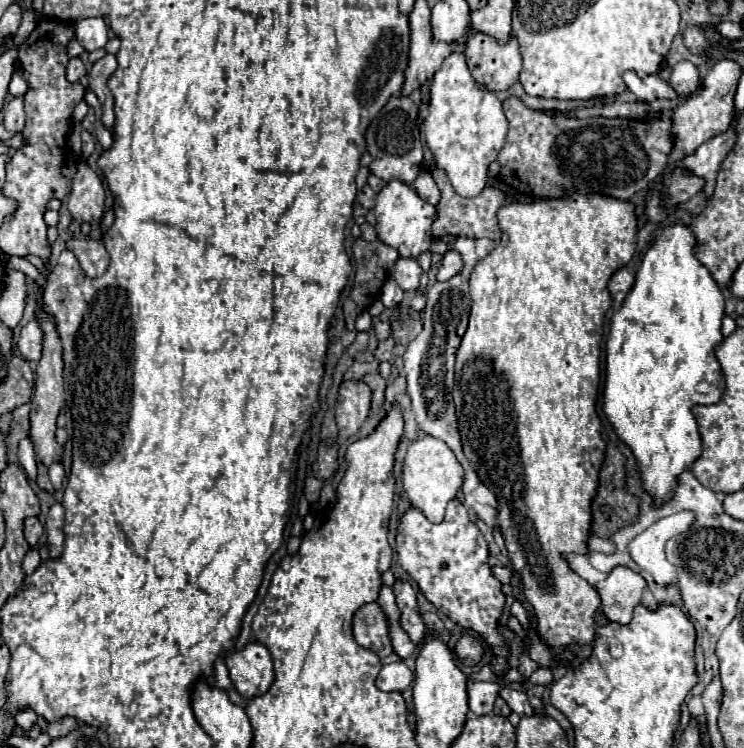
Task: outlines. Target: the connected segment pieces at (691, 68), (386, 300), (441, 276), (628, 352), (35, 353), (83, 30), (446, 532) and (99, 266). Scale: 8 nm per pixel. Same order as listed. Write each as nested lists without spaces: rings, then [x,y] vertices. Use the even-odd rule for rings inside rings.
[[[679,61],[671,67],[669,83],[673,85],[673,89],[679,89],[679,93],[695,93],[695,89],[699,89],[699,81],[699,71],[691,61]]]
[[[389,277],[387,285],[383,285],[381,291],[381,301],[385,307],[397,307],[403,299],[403,289],[399,289],[399,285],[395,285],[395,279]]]
[[[451,249],[443,255],[443,261],[441,261],[441,267],[439,267],[439,273],[437,273],[437,281],[447,281],[447,279],[455,277],[461,269],[463,269],[463,259],[457,251]]]
[[[677,221],[675,225],[663,225],[653,231],[653,243],[647,249],[641,267],[635,275],[635,285],[627,293],[621,309],[611,317],[611,329],[607,339],[607,377],[605,377],[605,403],[603,411],[615,427],[615,433],[631,447],[639,461],[643,487],[653,495],[657,503],[667,501],[675,477],[689,469],[701,455],[701,437],[697,421],[691,413],[693,405],[713,405],[719,401],[725,389],[723,371],[715,357],[715,347],[723,341],[721,319],[725,315],[723,293],[711,277],[709,269],[699,263],[695,251],[699,241],[689,225]],[[701,383],[707,383],[707,391],[701,391]]]
[[[29,321],[25,327],[19,331],[19,339],[15,341],[15,347],[21,351],[21,355],[27,361],[37,361],[41,355],[41,329],[37,321]]]
[[[89,17],[89,19],[81,19],[77,21],[75,25],[75,37],[79,41],[79,45],[85,49],[85,51],[95,51],[95,49],[101,49],[105,47],[107,43],[107,25],[101,17]]]
[[[451,499],[447,503],[447,513],[445,519],[441,523],[431,523],[427,521],[427,517],[417,509],[417,507],[409,507],[403,517],[399,519],[399,527],[397,527],[397,537],[395,537],[395,551],[397,551],[397,561],[399,565],[411,575],[413,581],[417,581],[419,589],[423,591],[423,595],[441,611],[445,613],[451,621],[455,621],[461,629],[473,629],[477,631],[493,649],[493,667],[497,671],[499,677],[503,677],[505,667],[507,667],[507,659],[505,655],[509,653],[505,639],[501,637],[501,633],[497,631],[497,621],[501,617],[503,605],[505,605],[505,595],[501,593],[501,583],[491,575],[491,567],[487,563],[489,559],[489,549],[485,543],[483,533],[477,529],[475,523],[471,523],[469,513],[465,509],[465,505],[459,499]]]
[[[71,239],[67,249],[71,249],[87,277],[101,277],[107,271],[109,257],[101,241],[95,239]]]

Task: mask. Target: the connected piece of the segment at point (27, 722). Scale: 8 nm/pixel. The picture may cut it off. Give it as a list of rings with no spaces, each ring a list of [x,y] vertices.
[[[25,709],[25,711],[15,713],[15,721],[17,721],[17,725],[23,727],[25,731],[31,731],[33,725],[37,723],[37,715],[35,715],[33,709]]]

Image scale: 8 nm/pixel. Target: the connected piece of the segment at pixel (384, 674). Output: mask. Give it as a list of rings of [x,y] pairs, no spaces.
[[[397,661],[397,663],[389,663],[389,665],[381,667],[381,671],[379,671],[377,679],[375,679],[375,685],[381,691],[403,693],[405,689],[409,689],[411,681],[413,681],[411,669],[403,661]]]

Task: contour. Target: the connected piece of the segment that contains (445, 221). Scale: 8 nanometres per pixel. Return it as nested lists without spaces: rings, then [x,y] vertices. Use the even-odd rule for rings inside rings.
[[[433,169],[435,183],[441,191],[441,201],[437,203],[437,221],[433,223],[433,237],[443,237],[443,235],[455,235],[455,237],[487,237],[487,239],[499,239],[501,231],[497,229],[497,211],[505,205],[505,195],[499,189],[485,187],[477,197],[461,197],[455,193],[453,185],[449,183],[445,171]]]

